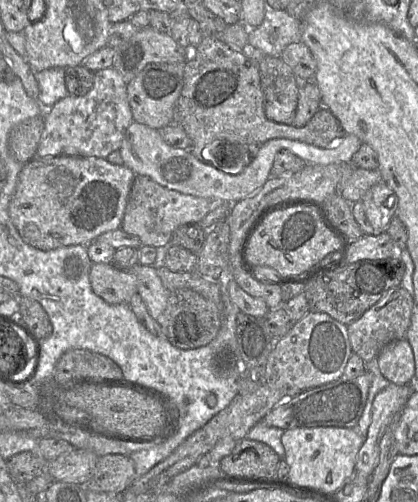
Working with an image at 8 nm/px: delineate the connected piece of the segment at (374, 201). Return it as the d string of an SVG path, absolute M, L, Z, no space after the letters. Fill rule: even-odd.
M382 181L372 186L360 201L366 217L375 230L374 235L384 233L395 216L396 196Z

